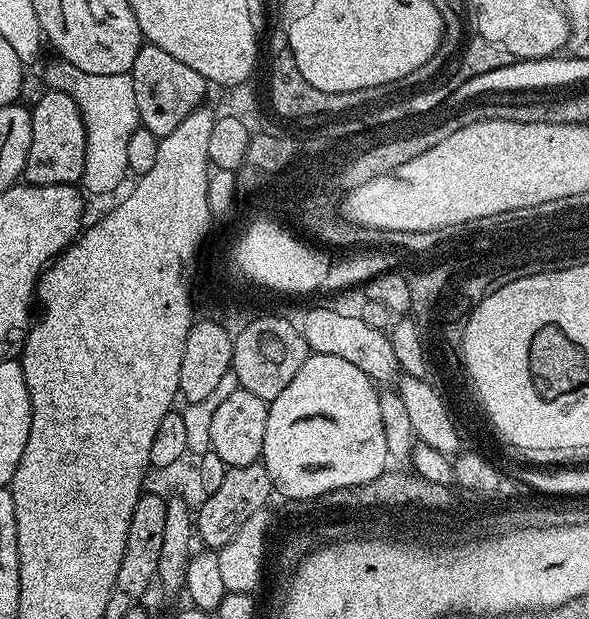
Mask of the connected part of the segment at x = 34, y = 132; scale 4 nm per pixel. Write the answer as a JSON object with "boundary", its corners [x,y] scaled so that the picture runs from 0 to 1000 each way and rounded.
{"boundary":[[[81,144],[54,178],[54,210],[51,212],[51,244],[44,257],[39,291],[49,299],[129,299],[143,283],[146,257],[146,204],[132,179],[132,166],[97,144]]]}

